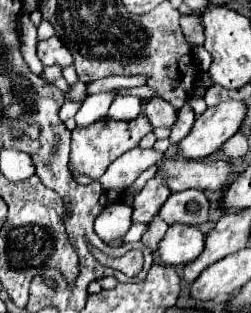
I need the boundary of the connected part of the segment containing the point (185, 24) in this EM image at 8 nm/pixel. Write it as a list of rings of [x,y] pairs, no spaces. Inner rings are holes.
[[[181,16],[181,28],[191,50],[195,50],[197,46],[203,46],[203,26],[199,24],[199,18]]]

